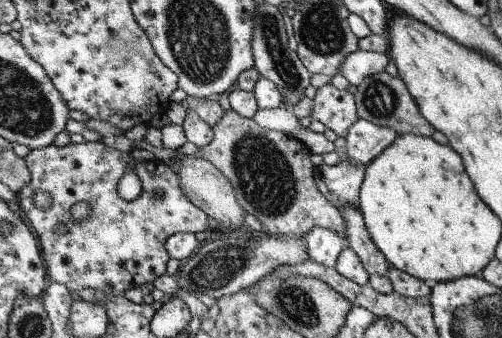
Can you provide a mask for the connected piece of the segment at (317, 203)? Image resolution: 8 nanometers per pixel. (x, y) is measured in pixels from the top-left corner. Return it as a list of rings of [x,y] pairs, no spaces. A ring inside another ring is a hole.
[[[234,110],[224,111],[213,130],[212,142],[200,148],[199,152],[194,154],[194,158],[204,158],[220,170],[220,173],[234,186],[238,204],[247,214],[258,218],[262,226],[267,226],[267,233],[278,238],[288,236],[294,240],[304,238],[314,228],[326,228],[338,234],[345,234],[344,218],[337,205],[328,202],[318,190],[316,186],[318,173],[311,162],[312,153],[300,140],[273,129],[260,128],[253,119],[239,116]]]

